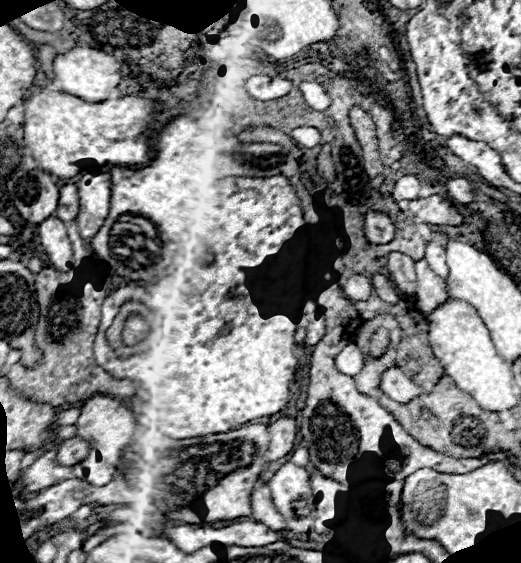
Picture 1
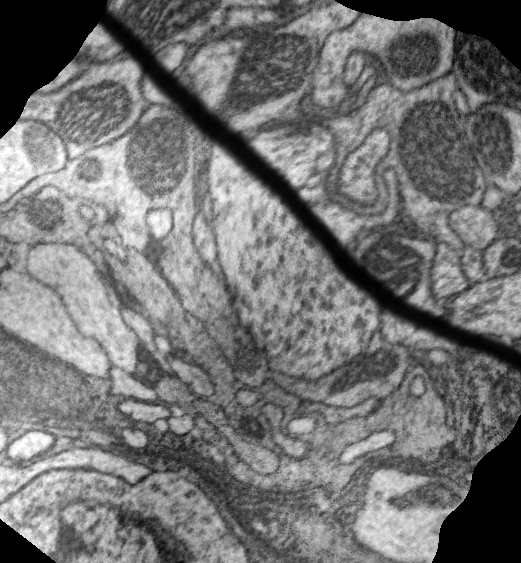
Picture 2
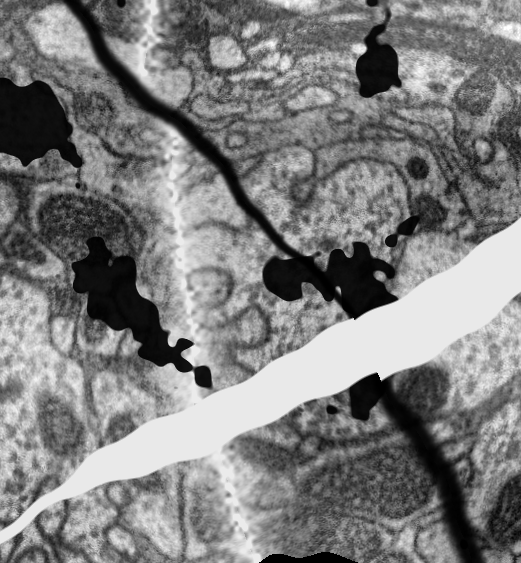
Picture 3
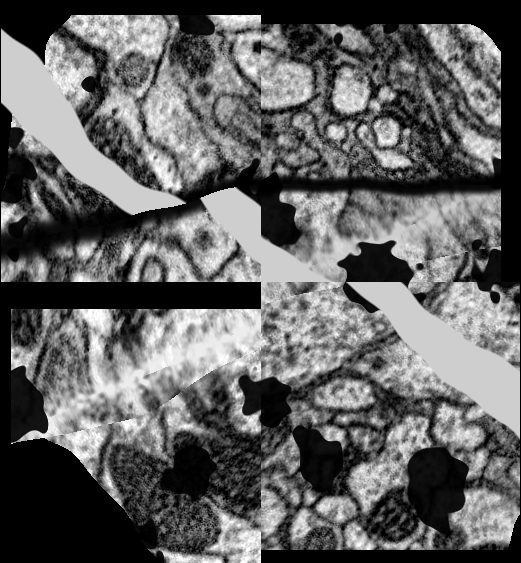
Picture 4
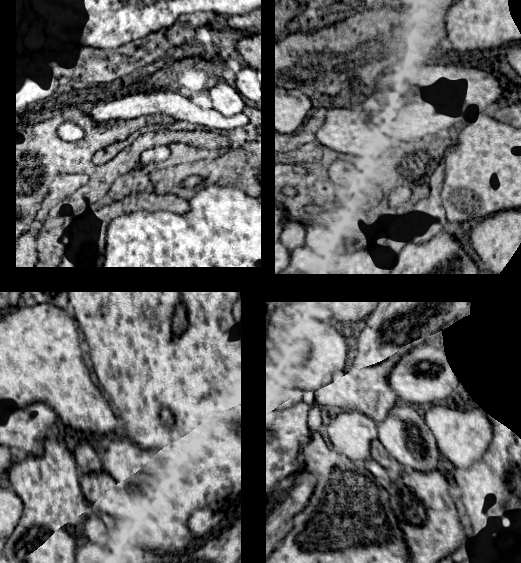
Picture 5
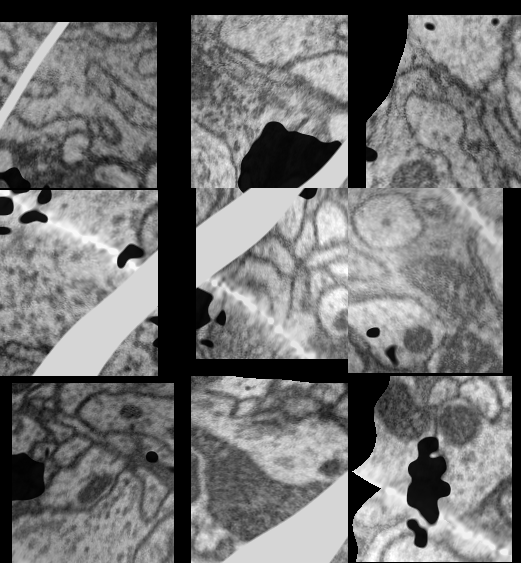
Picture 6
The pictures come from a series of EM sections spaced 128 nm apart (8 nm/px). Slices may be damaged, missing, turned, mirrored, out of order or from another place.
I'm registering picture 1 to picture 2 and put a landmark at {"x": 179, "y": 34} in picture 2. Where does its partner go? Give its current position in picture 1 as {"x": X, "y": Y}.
{"x": 235, "y": 548}

